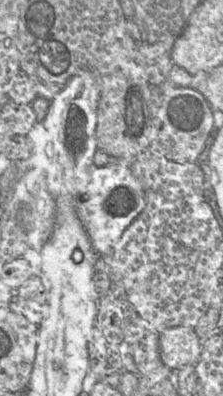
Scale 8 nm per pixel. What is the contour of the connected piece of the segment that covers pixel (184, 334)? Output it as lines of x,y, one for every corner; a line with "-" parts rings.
170,327
160,333
159,351
163,363
176,372
197,363
202,351
202,340
192,327

